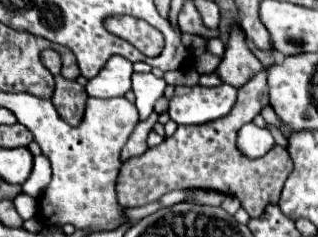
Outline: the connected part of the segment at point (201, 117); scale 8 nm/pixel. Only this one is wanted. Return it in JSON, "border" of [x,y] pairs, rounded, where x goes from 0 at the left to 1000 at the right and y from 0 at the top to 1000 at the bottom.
{"border":[[[704,350],[686,367],[553,367],[528,477],[560,527],[629,527],[704,494],[736,426],[742,376]]]}

